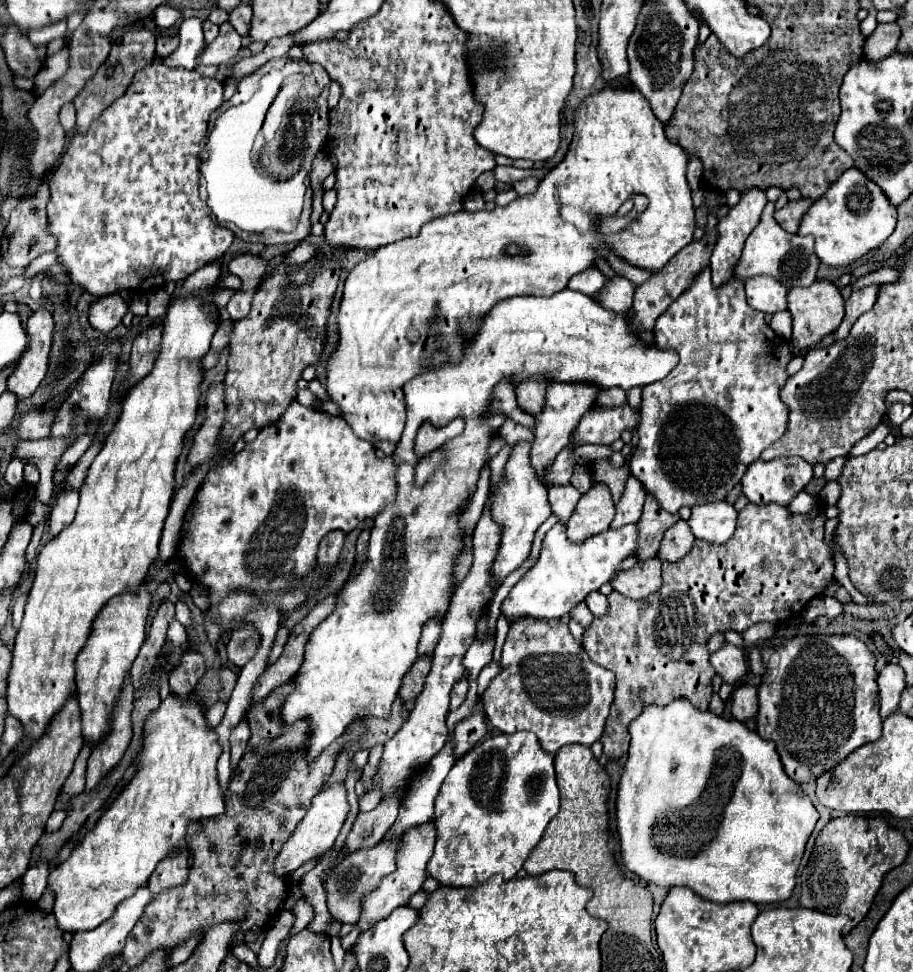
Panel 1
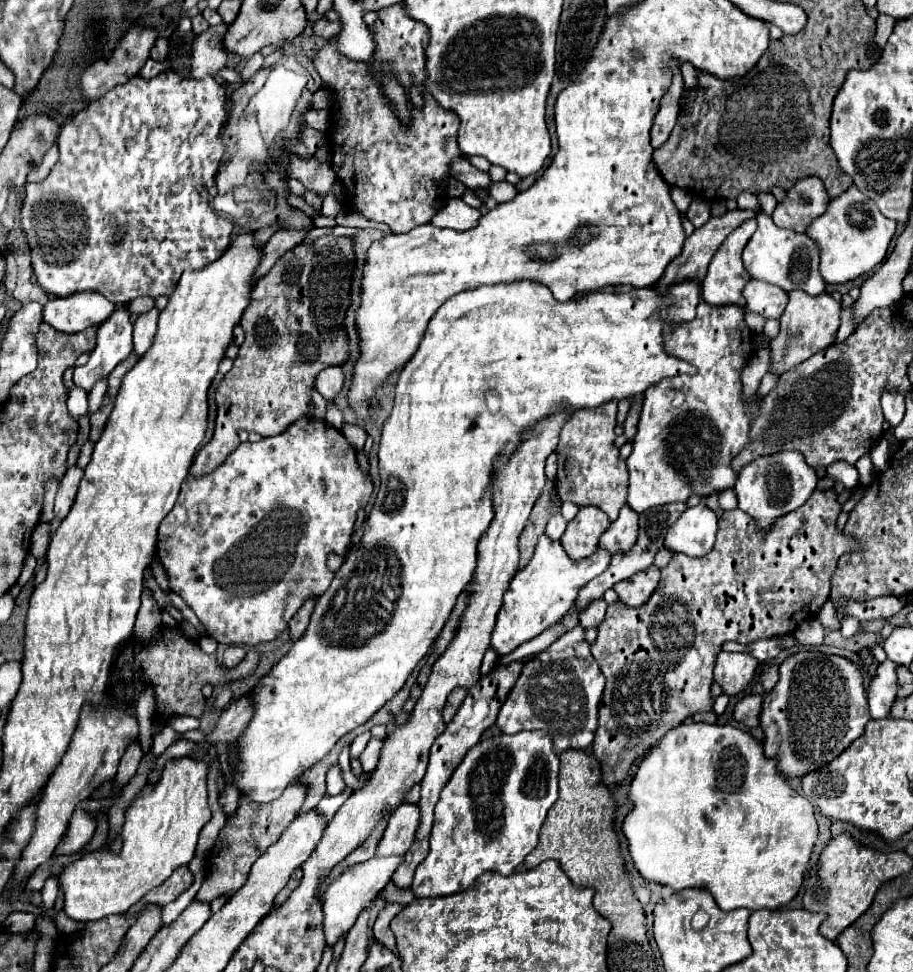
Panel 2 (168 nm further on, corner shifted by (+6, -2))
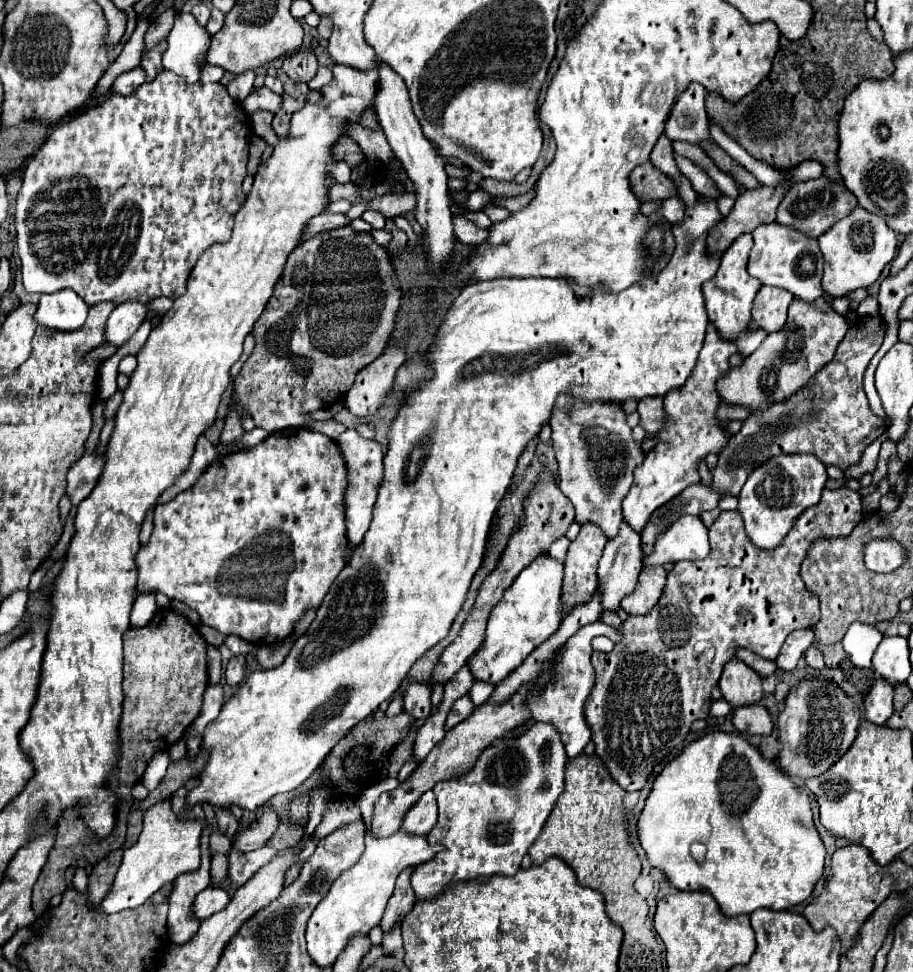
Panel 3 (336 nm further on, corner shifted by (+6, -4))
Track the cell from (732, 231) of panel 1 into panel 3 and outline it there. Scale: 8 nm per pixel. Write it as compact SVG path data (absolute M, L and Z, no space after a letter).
M751 234L739 236L725 250L717 274L709 282L703 284L705 308L707 308L707 314L709 314L709 322L713 324L713 328L717 328L717 334L723 340L733 342L743 356L749 356L753 350L757 350L761 340L767 336L767 332L764 330L749 330L749 324L751 324L751 304L753 304L755 294L761 288L761 282L747 274L747 258L749 258L751 248L753 248Z

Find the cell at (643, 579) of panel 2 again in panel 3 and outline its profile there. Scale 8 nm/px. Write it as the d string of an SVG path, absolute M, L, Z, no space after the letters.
M663 566L643 568L643 572L639 574L639 582L637 582L635 592L631 596L625 596L621 608L627 614L639 614L639 616L649 614L663 594L665 580L667 580L667 572Z

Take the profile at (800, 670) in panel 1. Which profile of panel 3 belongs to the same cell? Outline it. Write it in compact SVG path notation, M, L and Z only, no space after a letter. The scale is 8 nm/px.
M807 680L793 688L785 700L785 708L777 720L779 742L783 750L779 754L781 770L791 778L813 778L829 770L853 744L861 712L855 702L833 682Z

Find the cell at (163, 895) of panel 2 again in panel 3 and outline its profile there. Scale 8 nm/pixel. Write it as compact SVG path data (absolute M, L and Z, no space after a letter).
M207 826L200 839L201 868L195 872L187 872L173 882L173 892L169 896L169 930L171 940L175 944L185 944L199 930L199 920L193 918L193 902L195 896L211 884L211 855L209 851L209 836L211 826Z

